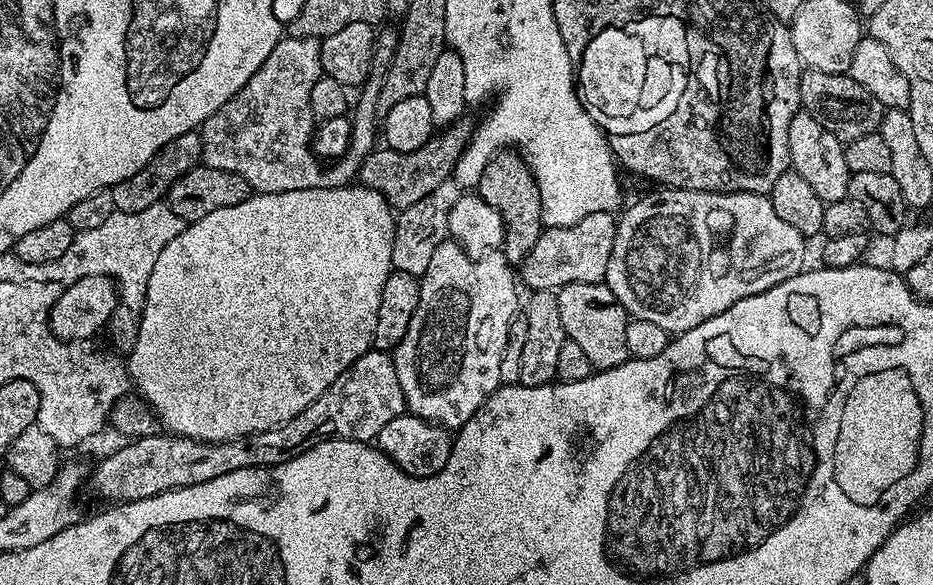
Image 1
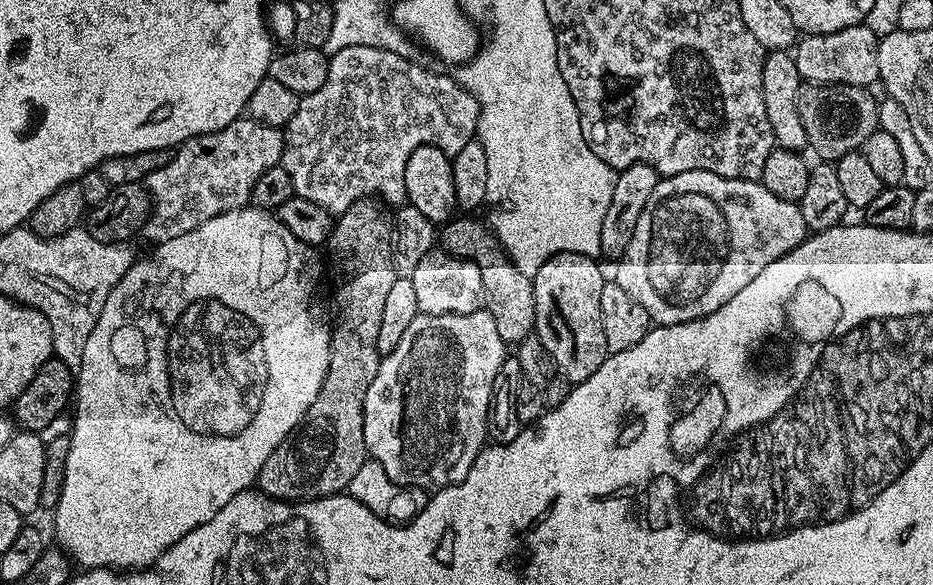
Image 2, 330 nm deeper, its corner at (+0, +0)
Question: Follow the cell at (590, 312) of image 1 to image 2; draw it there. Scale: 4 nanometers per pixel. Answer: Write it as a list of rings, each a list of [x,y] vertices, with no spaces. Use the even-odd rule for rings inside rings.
[[[560,252],[542,262],[536,275],[532,277],[536,319],[534,334],[542,342],[542,346],[546,346],[559,375],[565,376],[574,386],[586,382],[586,378],[590,378],[590,374],[594,374],[594,370],[598,370],[598,366],[602,366],[602,362],[610,354],[606,346],[606,334],[602,330],[602,286],[606,283],[606,276],[596,263],[591,256]]]

